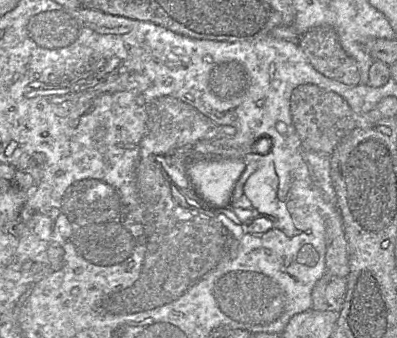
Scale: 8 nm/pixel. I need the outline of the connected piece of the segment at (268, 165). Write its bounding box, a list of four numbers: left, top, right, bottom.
[244,153,278,216]

